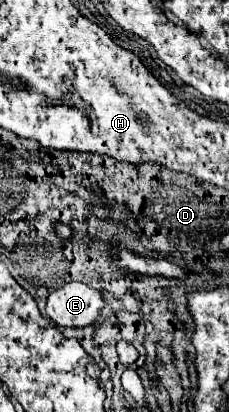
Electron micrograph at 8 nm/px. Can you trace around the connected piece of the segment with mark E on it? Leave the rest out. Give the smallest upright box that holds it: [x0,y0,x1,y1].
[45,282,105,326]

